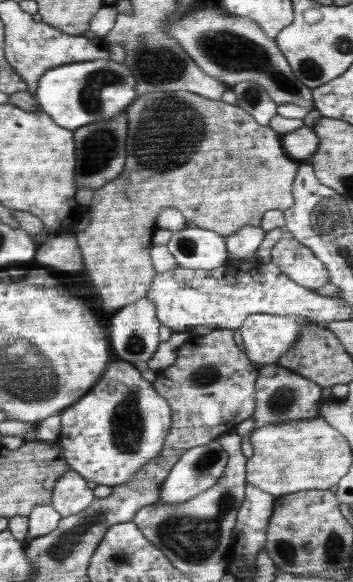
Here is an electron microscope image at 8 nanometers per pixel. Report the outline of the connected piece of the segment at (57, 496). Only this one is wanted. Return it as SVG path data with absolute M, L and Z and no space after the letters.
M69 469L63 473L63 477L57 479L50 504L62 517L67 517L89 507L95 498L93 490L86 485L86 480Z

